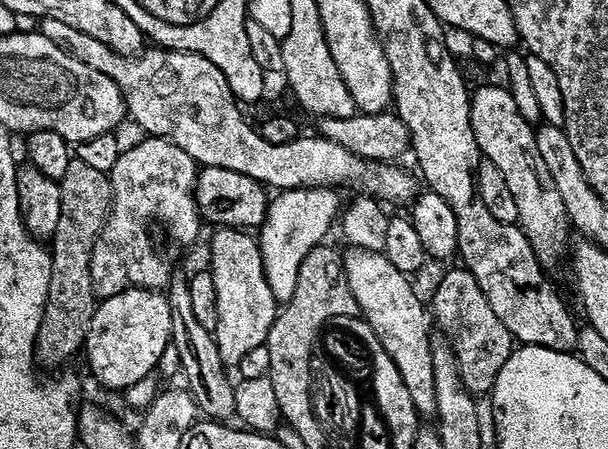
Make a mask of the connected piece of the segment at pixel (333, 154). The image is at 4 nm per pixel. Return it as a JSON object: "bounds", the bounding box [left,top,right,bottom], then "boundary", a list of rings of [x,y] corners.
{"bounds":[42,20,417,206],"boundary":[[[44,20],[42,26],[44,26],[42,34],[50,38],[50,42],[54,42],[71,56],[78,58],[78,62],[90,66],[90,70],[98,70],[98,74],[106,74],[106,78],[113,80],[124,91],[124,99],[128,102],[131,119],[136,119],[137,126],[144,131],[144,134],[177,144],[204,168],[234,170],[238,174],[246,174],[254,178],[259,184],[272,190],[327,188],[340,186],[336,184],[356,184],[364,176],[364,184],[370,190],[368,192],[381,201],[389,200],[392,204],[408,206],[417,199],[417,177],[415,175],[412,177],[404,168],[396,168],[400,166],[395,163],[380,162],[375,166],[369,166],[350,150],[323,138],[315,138],[316,140],[292,138],[287,144],[272,144],[264,139],[257,129],[255,132],[248,125],[247,118],[240,113],[241,105],[230,90],[226,74],[222,74],[222,70],[218,70],[218,66],[214,66],[214,62],[207,60],[204,56],[197,56],[190,52],[148,50],[139,56],[126,57],[112,50],[110,46],[106,46],[106,42],[98,42],[98,38],[90,38],[90,34],[82,34],[82,30],[70,30],[70,26],[66,26],[63,22]]]}

